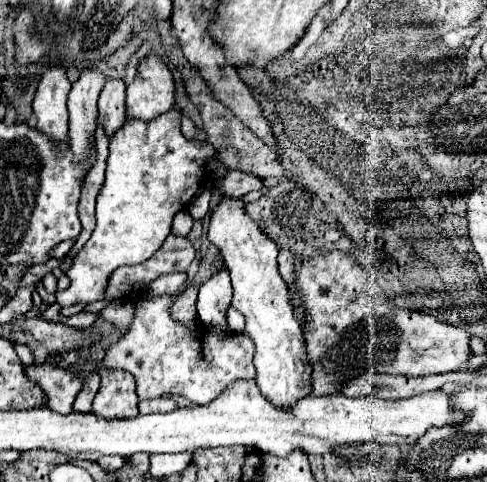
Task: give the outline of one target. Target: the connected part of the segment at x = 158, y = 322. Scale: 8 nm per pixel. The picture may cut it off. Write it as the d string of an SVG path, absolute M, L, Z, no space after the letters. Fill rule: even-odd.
M157 295L135 305L135 319L129 333L107 349L105 367L121 369L135 377L135 393L139 399L153 399L163 395L181 395L195 405L215 401L225 387L239 379L255 381L251 337L245 333L201 333L201 323L189 329L173 317L171 307L177 295Z

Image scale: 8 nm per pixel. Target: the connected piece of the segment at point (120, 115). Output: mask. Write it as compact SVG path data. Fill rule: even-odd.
M109 79L99 95L99 119L111 137L125 121L125 81Z

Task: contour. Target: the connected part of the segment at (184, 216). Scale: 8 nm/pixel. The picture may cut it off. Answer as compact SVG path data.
M181 211L179 215L175 215L173 219L173 233L177 235L187 235L193 227L193 217L189 215L189 211Z

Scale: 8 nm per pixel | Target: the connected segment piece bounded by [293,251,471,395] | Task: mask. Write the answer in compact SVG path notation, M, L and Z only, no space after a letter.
M329 251L295 263L293 295L301 301L299 307L305 311L301 327L307 343L307 361L311 365L311 395L339 393L347 381L359 377L359 373L365 371L405 377L461 371L469 357L471 335L467 331L461 327L449 327L449 323L441 323L423 311L391 307L391 299L385 297L383 289L367 271L367 267L345 251Z

